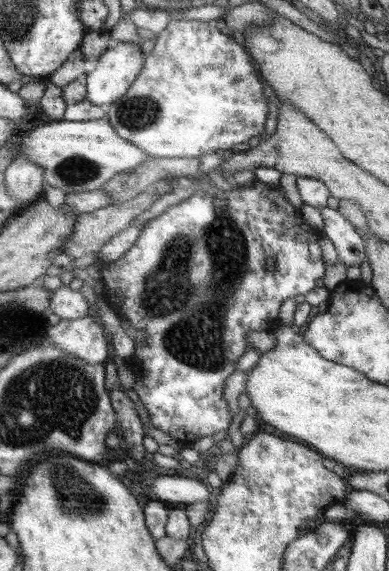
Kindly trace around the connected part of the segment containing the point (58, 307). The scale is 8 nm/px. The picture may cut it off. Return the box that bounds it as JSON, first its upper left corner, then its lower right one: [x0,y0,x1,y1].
[50,286,90,320]

